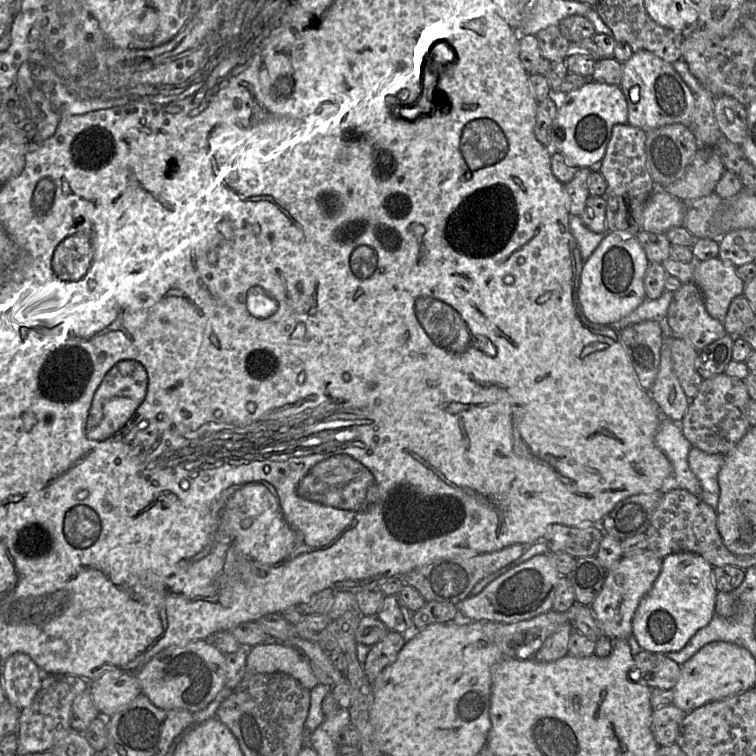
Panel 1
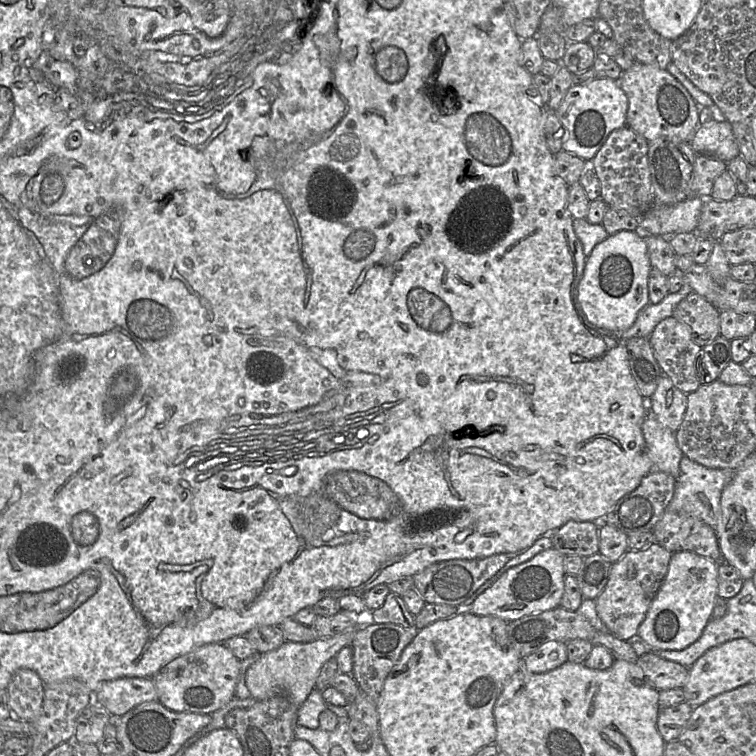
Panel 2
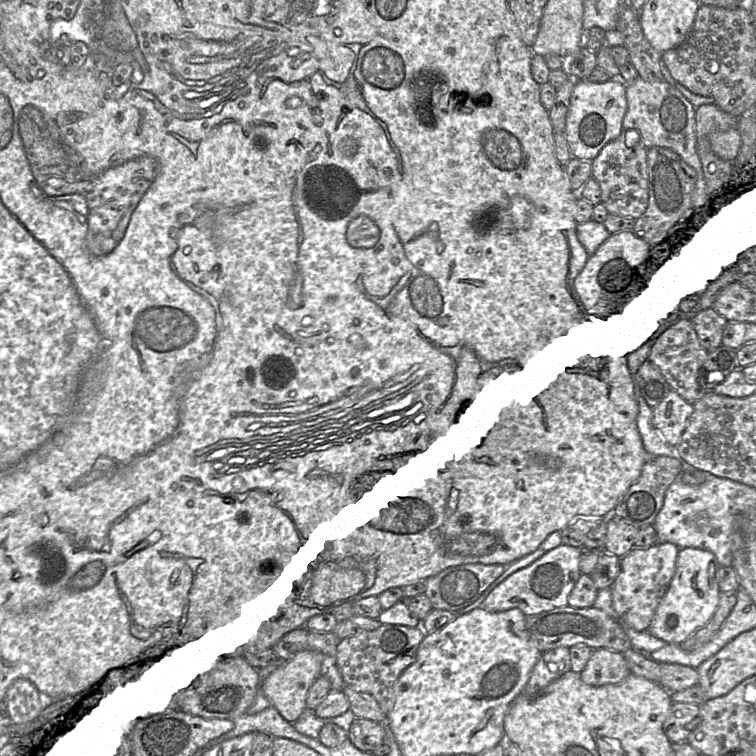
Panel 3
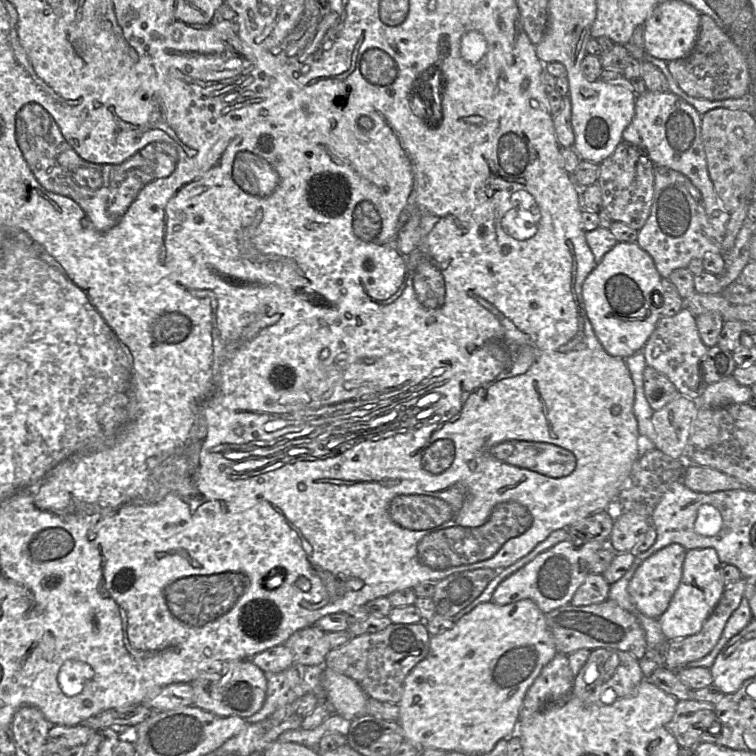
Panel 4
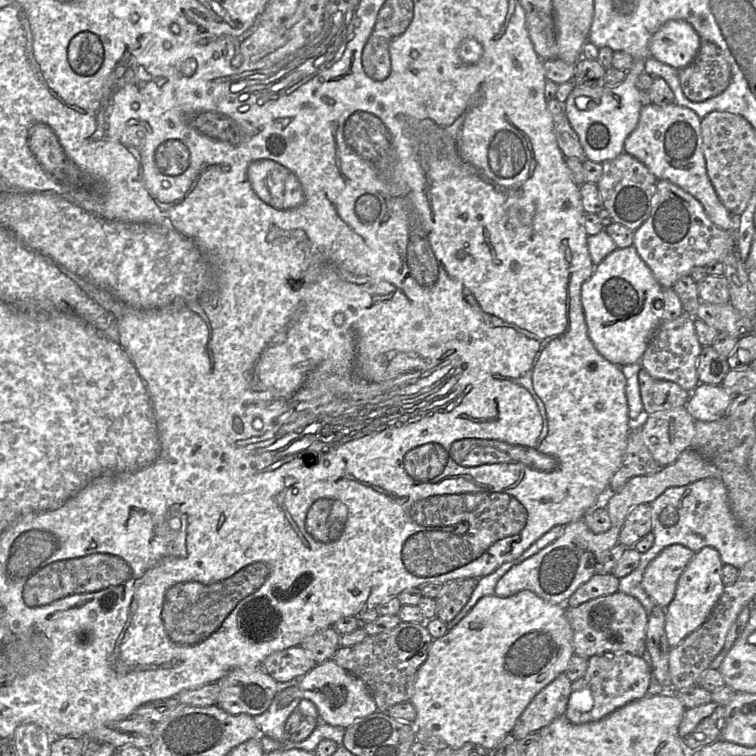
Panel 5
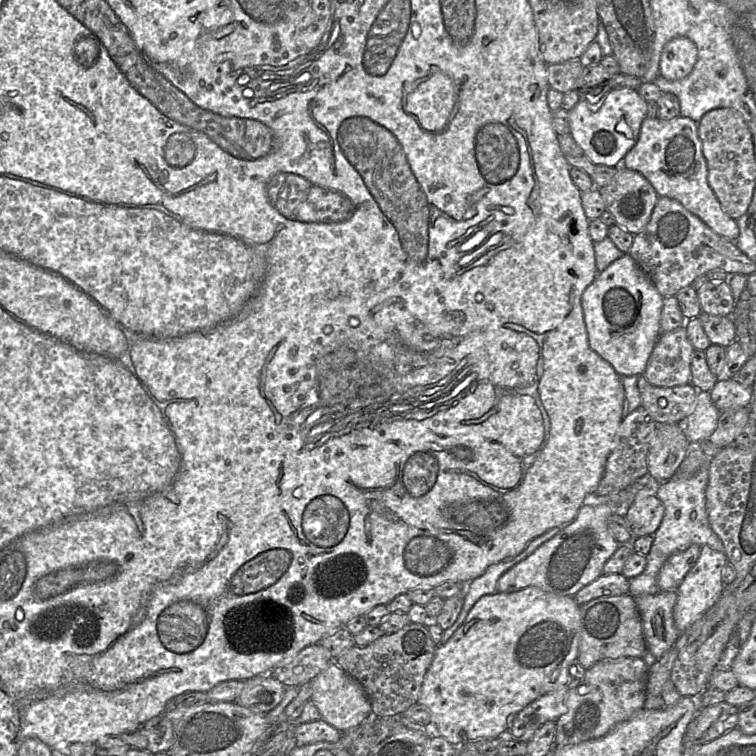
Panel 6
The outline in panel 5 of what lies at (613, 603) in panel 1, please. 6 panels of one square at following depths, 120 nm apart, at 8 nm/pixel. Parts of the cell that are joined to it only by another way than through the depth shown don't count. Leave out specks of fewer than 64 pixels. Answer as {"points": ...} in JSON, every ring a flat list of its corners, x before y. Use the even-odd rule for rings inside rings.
{"points":[[674,544,666,547,646,567,642,587,656,606,666,609,673,600,678,579,694,555,689,548]]}

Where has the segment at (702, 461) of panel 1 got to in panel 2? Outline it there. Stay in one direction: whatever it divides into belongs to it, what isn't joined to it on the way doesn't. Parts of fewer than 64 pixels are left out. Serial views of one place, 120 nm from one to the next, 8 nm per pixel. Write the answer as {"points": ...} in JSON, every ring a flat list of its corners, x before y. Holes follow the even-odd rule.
{"points":[[683,456,680,462,680,473,675,482,674,495,667,510,694,516,716,531,716,526,721,520,722,491,734,478,734,473,735,470,732,469,707,468]]}

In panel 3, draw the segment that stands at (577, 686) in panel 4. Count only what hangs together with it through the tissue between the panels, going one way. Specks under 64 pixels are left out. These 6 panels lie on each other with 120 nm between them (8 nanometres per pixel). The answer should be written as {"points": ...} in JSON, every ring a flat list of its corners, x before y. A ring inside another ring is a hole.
{"points":[[607,648,593,649,592,654,580,673,581,680,598,687,616,684,631,674,623,653]]}

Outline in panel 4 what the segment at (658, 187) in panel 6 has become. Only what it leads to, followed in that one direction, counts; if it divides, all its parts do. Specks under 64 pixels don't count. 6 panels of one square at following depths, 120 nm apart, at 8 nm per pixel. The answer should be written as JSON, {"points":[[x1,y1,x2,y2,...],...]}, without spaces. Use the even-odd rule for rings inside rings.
{"points":[[646,90,636,96,635,114,623,131,623,140,642,148,654,165,666,166,688,177,701,193,710,224,724,237,731,213,725,210,708,174,701,118,693,106,671,91,659,93]]}

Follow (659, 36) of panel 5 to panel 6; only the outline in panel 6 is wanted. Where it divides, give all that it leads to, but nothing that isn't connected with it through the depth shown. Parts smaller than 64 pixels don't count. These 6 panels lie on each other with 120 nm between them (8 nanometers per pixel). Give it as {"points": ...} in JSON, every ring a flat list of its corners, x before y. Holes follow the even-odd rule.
{"points":[[679,36,667,42,660,57,660,75,675,81,688,76,698,59,695,43,687,37]]}

